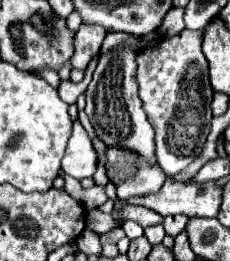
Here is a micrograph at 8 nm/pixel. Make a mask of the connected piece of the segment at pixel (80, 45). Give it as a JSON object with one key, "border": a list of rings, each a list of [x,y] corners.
{"border":[[[80,26],[80,30],[74,36],[74,54],[70,58],[70,66],[74,70],[86,70],[90,60],[100,52],[100,44],[106,36],[106,30],[100,30],[100,26]]]}

